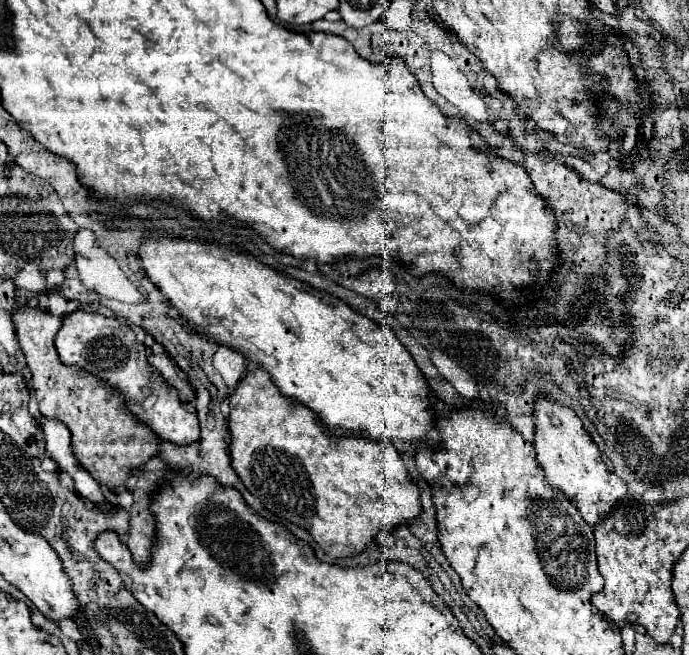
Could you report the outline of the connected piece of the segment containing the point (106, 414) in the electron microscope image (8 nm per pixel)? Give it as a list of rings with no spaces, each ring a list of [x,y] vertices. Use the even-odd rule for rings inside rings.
[[[18,305],[12,313],[12,321],[16,327],[20,349],[32,373],[32,385],[36,391],[40,413],[46,419],[62,421],[70,429],[72,451],[82,467],[86,467],[86,471],[94,475],[94,479],[100,479],[100,483],[110,487],[112,491],[118,485],[126,485],[128,473],[136,467],[142,467],[160,451],[158,437],[154,437],[146,425],[130,415],[130,411],[124,407],[122,395],[118,395],[116,389],[106,387],[88,371],[76,365],[64,365],[60,361],[54,347],[54,337],[62,327],[62,317],[54,317],[40,307],[30,309],[30,305]]]

